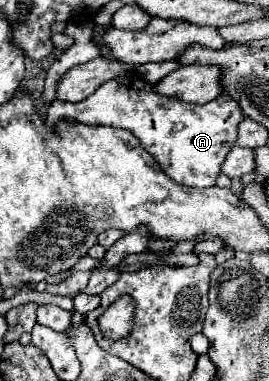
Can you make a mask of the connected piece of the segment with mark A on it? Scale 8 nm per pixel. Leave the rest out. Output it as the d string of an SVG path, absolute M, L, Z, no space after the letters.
M133 74L101 84L101 88L81 102L53 100L47 110L47 126L55 128L63 118L81 120L91 126L125 128L139 138L171 180L183 186L205 188L213 186L215 178L221 174L221 164L227 152L235 146L237 124L243 120L243 112L233 100L229 100L229 96L217 96L201 106L161 100L161 96L153 92L153 84Z

